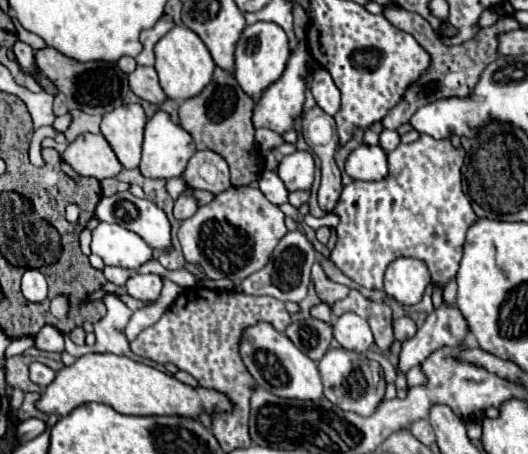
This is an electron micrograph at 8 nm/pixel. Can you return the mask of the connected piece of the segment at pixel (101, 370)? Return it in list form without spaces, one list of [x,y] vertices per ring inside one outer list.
[[[85,354],[77,358],[71,366],[63,366],[55,380],[43,388],[39,400],[35,402],[37,410],[45,414],[65,416],[73,408],[85,402],[101,402],[117,410],[119,414],[133,414],[133,416],[189,416],[197,418],[203,410],[205,412],[223,412],[231,408],[231,402],[225,394],[207,388],[191,388],[181,384],[177,378],[159,372],[151,366],[139,364],[125,356],[117,354]]]

